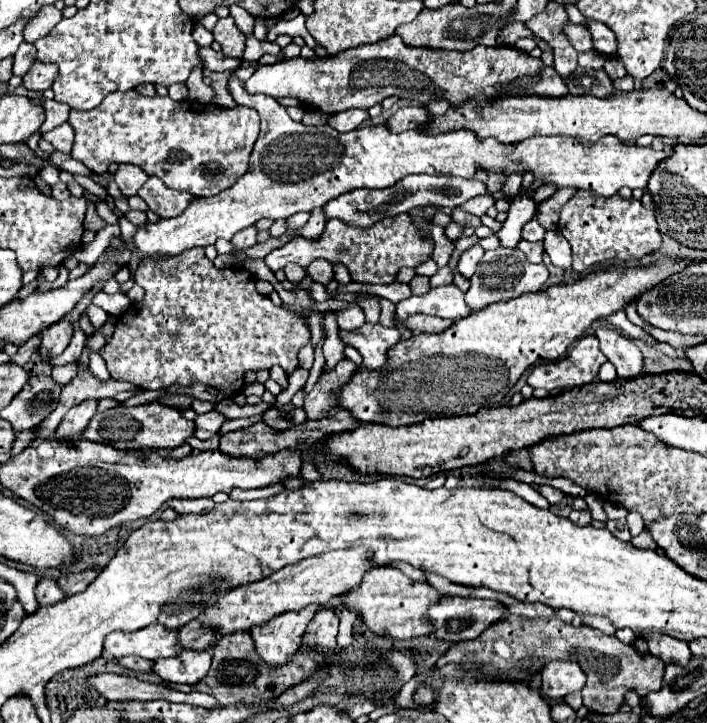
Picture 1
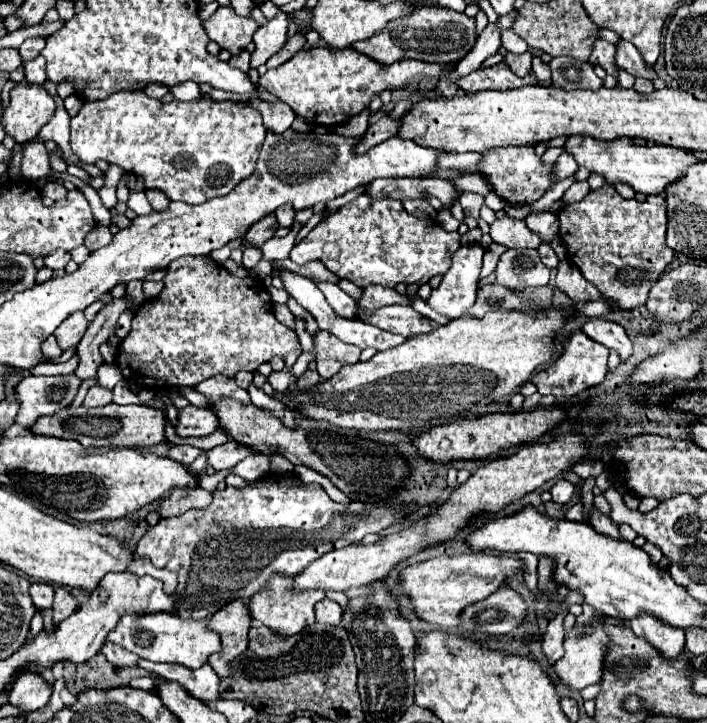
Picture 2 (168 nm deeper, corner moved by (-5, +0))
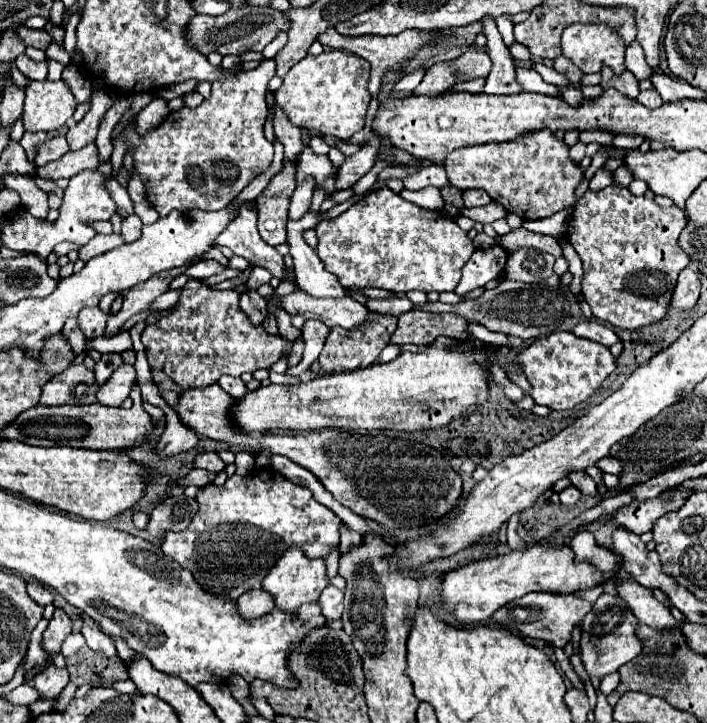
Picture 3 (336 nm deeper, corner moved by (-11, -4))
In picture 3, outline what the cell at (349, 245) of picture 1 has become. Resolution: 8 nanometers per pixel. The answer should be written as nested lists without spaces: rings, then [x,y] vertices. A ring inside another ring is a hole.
[[[389,188],[373,190],[371,194],[363,196],[359,202],[349,206],[337,218],[321,222],[315,228],[315,232],[319,238],[315,254],[323,260],[325,268],[339,278],[343,288],[359,288],[359,290],[365,288],[385,288],[393,292],[455,290],[461,278],[461,268],[475,250],[467,232],[463,232],[455,222],[447,220],[441,212],[431,212],[415,206],[413,202],[403,200]]]

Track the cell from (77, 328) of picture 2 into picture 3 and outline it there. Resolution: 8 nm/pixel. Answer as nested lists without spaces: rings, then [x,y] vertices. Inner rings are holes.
[[[83,308],[77,316],[77,322],[85,338],[97,338],[105,330],[107,314],[103,314],[99,308]]]

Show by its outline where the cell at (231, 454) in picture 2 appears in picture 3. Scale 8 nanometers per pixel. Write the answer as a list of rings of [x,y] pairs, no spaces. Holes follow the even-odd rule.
[[[193,468],[185,478],[179,480],[179,484],[195,484],[195,486],[205,486],[205,484],[211,484],[215,480],[215,472],[203,472],[203,470],[197,470]]]

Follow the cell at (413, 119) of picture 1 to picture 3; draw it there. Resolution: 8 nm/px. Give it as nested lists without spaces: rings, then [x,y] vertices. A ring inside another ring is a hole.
[[[373,134],[371,140],[359,148],[359,152],[355,152],[349,158],[345,158],[345,162],[339,168],[337,188],[339,190],[351,188],[363,174],[367,174],[373,168],[375,156],[379,154],[379,150],[381,150],[381,138]]]

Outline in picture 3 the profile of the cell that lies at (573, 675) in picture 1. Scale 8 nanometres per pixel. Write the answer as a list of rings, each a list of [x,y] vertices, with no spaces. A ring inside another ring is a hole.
[[[603,592],[581,624],[579,654],[587,674],[595,676],[597,680],[603,680],[607,674],[619,670],[619,666],[623,666],[627,660],[633,660],[641,652],[641,642],[635,636],[635,628],[637,628],[637,620],[631,608],[627,608],[627,604],[623,602],[623,598],[619,598],[613,592],[611,594]]]

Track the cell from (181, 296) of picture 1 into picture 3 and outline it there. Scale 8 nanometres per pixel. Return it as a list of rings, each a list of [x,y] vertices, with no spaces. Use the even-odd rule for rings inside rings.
[[[189,278],[175,308],[141,334],[151,368],[165,372],[183,390],[207,388],[223,374],[241,376],[243,372],[253,374],[259,368],[271,368],[283,352],[293,348],[293,342],[281,334],[267,334],[263,324],[253,324],[241,310],[239,298],[237,290],[215,290],[197,278]]]

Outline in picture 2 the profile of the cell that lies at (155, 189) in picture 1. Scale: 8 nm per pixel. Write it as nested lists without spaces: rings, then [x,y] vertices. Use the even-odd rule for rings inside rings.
[[[157,190],[147,192],[147,200],[151,202],[153,210],[165,210],[169,206],[169,198],[163,192],[157,192]]]

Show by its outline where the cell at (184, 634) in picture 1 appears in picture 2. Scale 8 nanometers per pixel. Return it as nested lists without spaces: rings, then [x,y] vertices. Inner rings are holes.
[[[243,600],[229,602],[211,616],[211,626],[219,632],[223,650],[209,658],[209,666],[219,674],[219,678],[227,678],[231,674],[231,662],[247,650],[247,634],[251,628],[247,604]]]

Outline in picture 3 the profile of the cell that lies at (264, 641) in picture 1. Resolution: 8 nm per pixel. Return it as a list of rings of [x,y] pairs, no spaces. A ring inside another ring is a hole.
[[[289,548],[263,580],[263,590],[275,598],[275,608],[283,612],[291,612],[293,616],[297,616],[301,604],[319,600],[319,594],[325,586],[327,586],[325,562],[321,558],[309,560],[299,548]]]

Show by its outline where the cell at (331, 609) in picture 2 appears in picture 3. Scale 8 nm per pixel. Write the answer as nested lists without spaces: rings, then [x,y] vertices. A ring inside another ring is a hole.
[[[329,584],[319,596],[319,604],[321,604],[321,612],[327,618],[327,622],[341,620],[341,614],[343,614],[343,592],[341,590]]]

